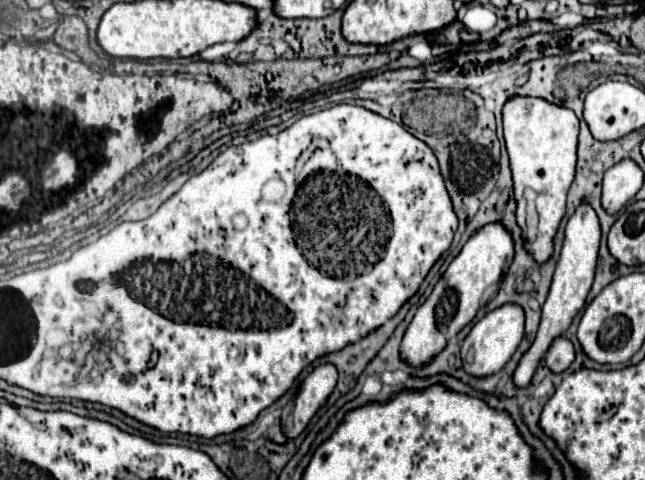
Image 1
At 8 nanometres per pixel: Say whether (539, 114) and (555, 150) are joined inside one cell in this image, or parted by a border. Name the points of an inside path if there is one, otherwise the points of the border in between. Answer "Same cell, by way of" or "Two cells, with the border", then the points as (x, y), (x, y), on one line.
Same cell, by way of (544, 135)

